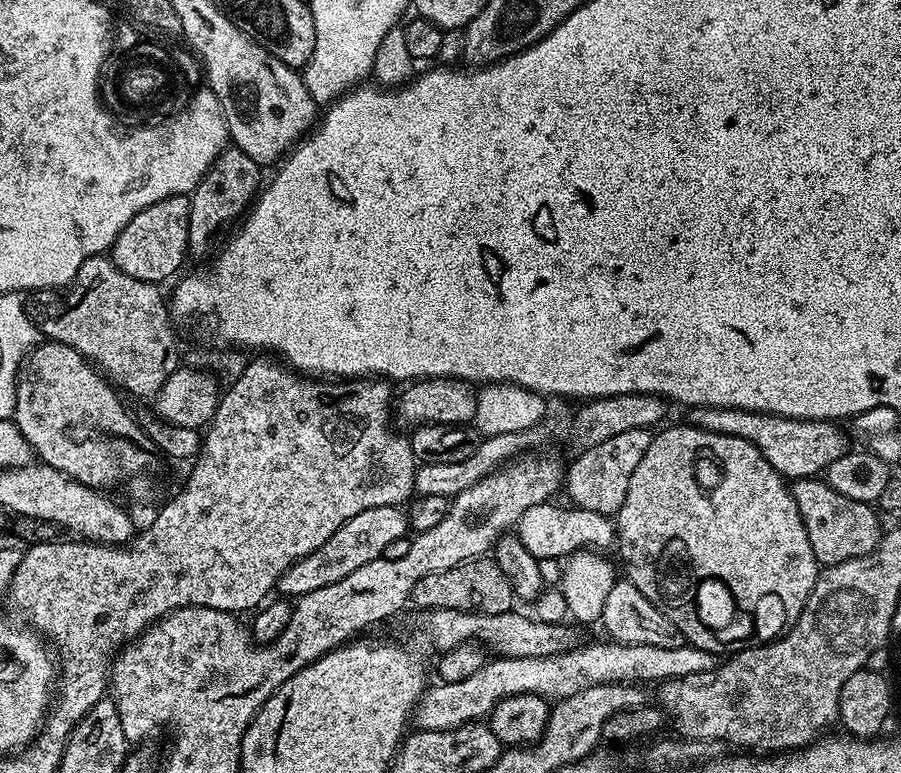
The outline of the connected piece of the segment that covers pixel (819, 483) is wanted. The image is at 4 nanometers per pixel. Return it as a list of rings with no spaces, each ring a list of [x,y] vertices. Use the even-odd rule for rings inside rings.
[[[824,478],[793,480],[790,487],[794,502],[798,506],[798,514],[802,514],[802,522],[806,526],[806,538],[810,538],[810,550],[814,550],[817,565],[827,566],[853,560],[870,554],[880,544],[882,527],[880,528],[880,520],[876,517],[875,507],[872,504],[863,504],[854,498],[846,498],[846,494],[838,494],[838,490],[830,487]]]

